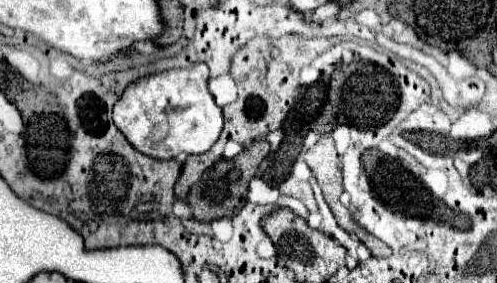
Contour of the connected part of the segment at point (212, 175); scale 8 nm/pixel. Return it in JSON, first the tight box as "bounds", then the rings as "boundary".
{"bounds":[188,140,270,222],"boundary":[[[258,140],[258,142],[252,142],[248,148],[244,148],[242,154],[238,154],[236,158],[220,160],[218,164],[208,168],[202,174],[202,178],[190,188],[190,194],[188,194],[188,204],[194,210],[194,218],[204,220],[204,222],[212,222],[218,218],[234,216],[244,206],[248,182],[256,176],[260,164],[268,156],[268,152],[270,152],[270,144],[266,140]]]}

